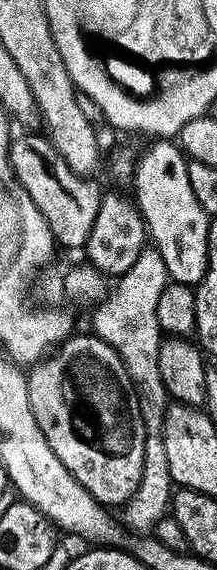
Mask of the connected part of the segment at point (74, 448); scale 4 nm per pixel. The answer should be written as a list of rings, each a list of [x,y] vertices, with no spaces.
[[[71,335],[61,342],[45,359],[29,370],[26,378],[28,399],[32,403],[32,415],[48,439],[48,447],[56,451],[56,459],[68,467],[68,471],[91,495],[107,507],[121,507],[140,487],[140,475],[144,467],[144,419],[140,415],[140,403],[128,379],[128,371],[99,337]]]

